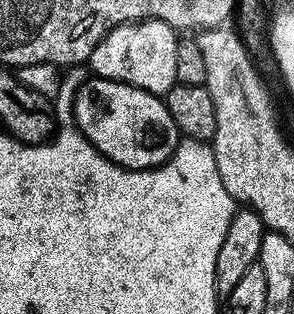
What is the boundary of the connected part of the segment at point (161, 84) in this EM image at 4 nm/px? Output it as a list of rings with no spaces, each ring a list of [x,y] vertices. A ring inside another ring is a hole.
[[[144,20],[142,24],[124,24],[113,31],[109,37],[91,54],[88,67],[93,68],[92,75],[102,80],[114,80],[120,84],[130,84],[152,96],[164,98],[177,84],[175,58],[177,57],[178,29],[172,24],[158,20]]]

